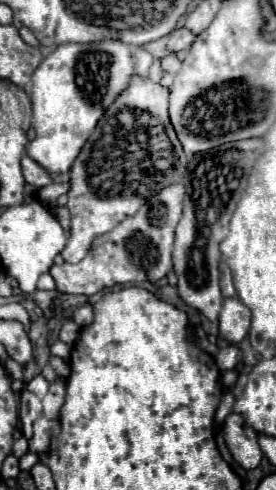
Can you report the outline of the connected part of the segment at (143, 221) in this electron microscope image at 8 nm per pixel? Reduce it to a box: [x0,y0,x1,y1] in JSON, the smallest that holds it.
[50,184,182,296]

